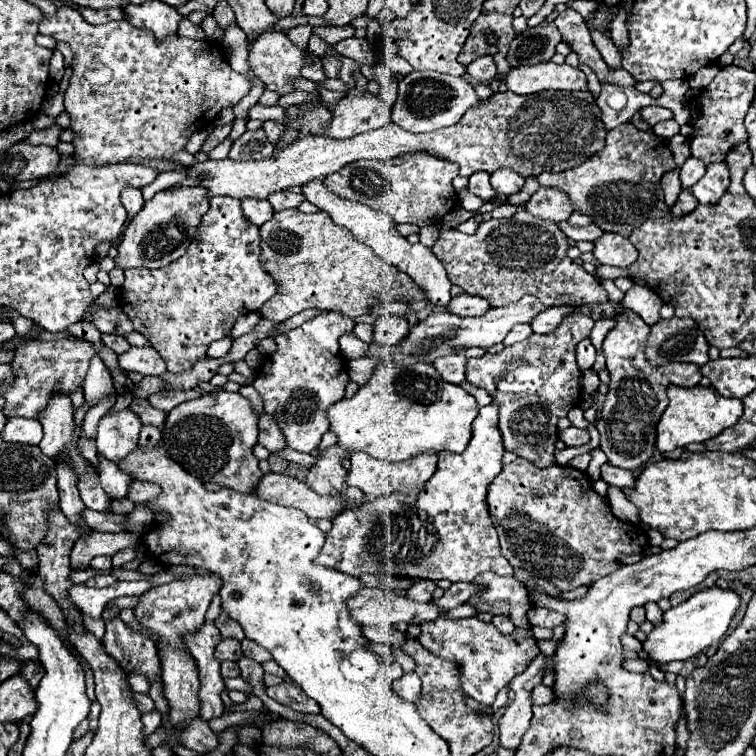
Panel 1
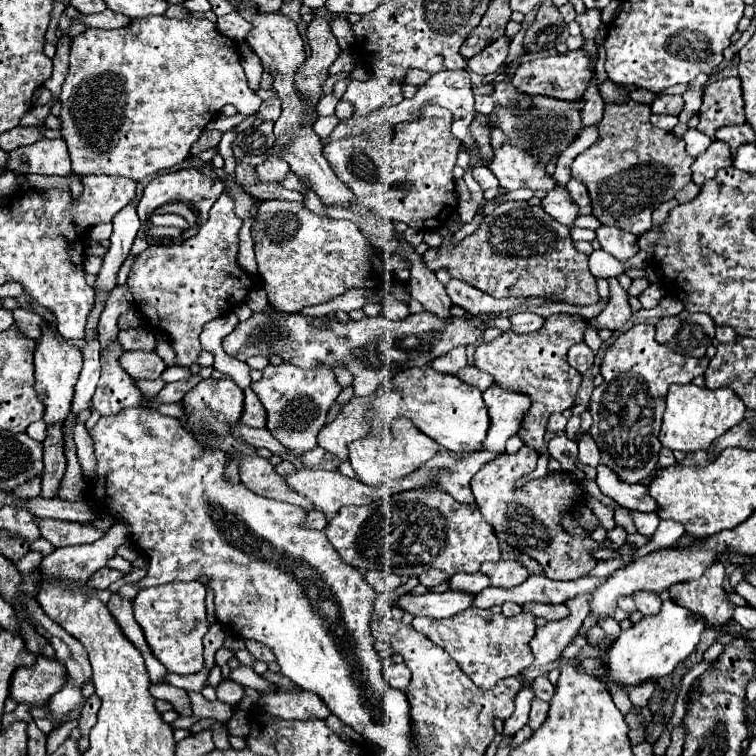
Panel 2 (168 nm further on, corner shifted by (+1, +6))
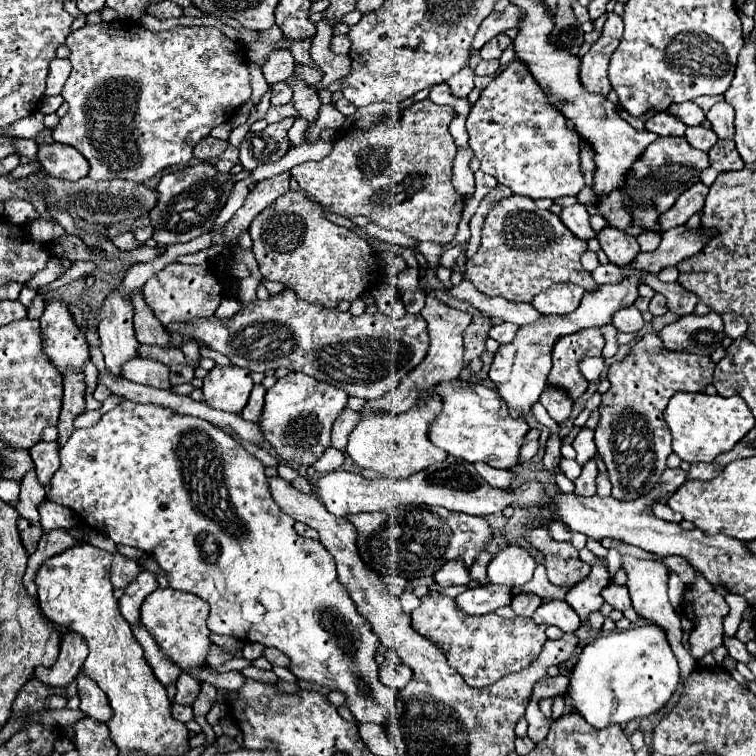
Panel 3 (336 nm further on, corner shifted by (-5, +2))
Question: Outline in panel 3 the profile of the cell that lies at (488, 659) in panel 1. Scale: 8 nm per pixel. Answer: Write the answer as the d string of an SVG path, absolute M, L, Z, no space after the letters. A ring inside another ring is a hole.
M438 592L424 596L422 604L410 616L412 628L442 648L448 664L456 668L456 672L460 672L460 676L474 688L492 686L500 678L528 668L538 658L546 642L546 626L536 624L532 618L526 618L526 622L504 622L500 616L468 616L456 608L454 598Z

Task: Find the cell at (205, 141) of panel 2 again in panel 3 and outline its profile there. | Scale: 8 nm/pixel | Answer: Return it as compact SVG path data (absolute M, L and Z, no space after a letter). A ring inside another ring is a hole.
M208 136L208 138L204 138L204 140L196 146L194 158L202 160L202 162L212 162L212 160L216 160L226 148L228 148L228 142Z

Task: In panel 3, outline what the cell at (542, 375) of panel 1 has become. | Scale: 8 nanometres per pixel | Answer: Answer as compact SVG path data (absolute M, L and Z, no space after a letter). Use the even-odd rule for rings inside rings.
M598 328L580 330L576 334L568 334L558 338L552 348L552 370L548 374L548 386L554 386L566 392L572 400L578 400L588 382L578 370L578 362L584 356L592 356L592 352L602 352L604 338Z

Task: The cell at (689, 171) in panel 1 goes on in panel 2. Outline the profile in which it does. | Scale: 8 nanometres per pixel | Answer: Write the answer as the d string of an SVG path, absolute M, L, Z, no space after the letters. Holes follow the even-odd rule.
M688 128L686 132L684 132L684 142L686 142L686 150L688 150L688 154L690 156L700 156L708 146L710 146L710 138L706 136L706 134L702 134L700 130L696 130L696 128Z

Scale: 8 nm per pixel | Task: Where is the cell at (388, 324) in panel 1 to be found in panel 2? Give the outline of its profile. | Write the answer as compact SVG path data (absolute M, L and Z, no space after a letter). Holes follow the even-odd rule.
M386 296L382 300L382 308L384 308L382 310L384 316L390 318L390 320L402 320L402 318L408 316L408 304L398 300L398 298L394 298L394 296Z

